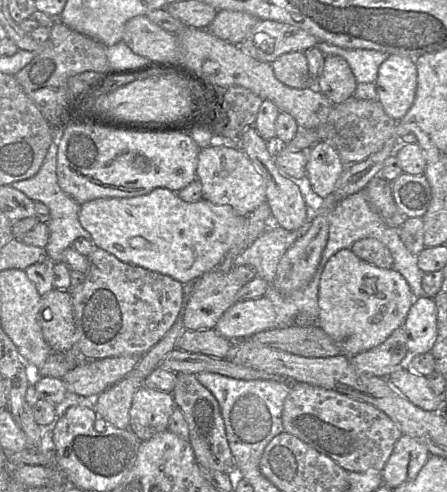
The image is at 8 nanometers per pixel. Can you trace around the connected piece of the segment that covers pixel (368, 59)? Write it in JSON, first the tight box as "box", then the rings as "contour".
{"box":[316,42,389,83],"contour":[[[325,42],[316,44],[325,56],[337,55],[349,64],[358,83],[375,83],[379,66],[389,54],[371,49],[346,49]]]}

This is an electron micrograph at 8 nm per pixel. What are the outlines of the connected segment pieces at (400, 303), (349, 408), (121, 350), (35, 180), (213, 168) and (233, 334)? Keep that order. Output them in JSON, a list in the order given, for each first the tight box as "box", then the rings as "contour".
[{"box":[318,249,415,356],"contour":[[[342,249],[333,255],[326,263],[321,275],[319,286],[319,320],[318,326],[321,327],[340,347],[342,354],[355,356],[361,352],[368,351],[382,344],[397,328],[403,326],[407,314],[415,301],[415,296],[407,282],[400,272],[394,269],[379,268],[372,265],[355,255],[351,249]]]},{"box":[282,383,403,472],"contour":[[[308,383],[290,384],[282,411],[284,431],[351,472],[382,471],[396,442],[403,435],[384,412],[372,404]]]},{"box":[71,247,184,359],"contour":[[[96,247],[88,255],[89,267],[86,272],[85,280],[76,288],[71,288],[73,316],[76,326],[76,344],[75,350],[84,359],[102,359],[107,357],[125,356],[125,355],[144,355],[153,348],[174,325],[184,308],[184,284],[171,278],[170,276],[147,270],[143,267],[132,265],[120,261],[109,252]]]},{"box":[11,141,92,262],"contour":[[[53,141],[47,151],[43,164],[39,171],[32,177],[11,183],[15,189],[23,192],[28,198],[33,201],[44,203],[50,210],[50,219],[47,222],[49,229],[49,240],[45,247],[47,257],[56,262],[61,262],[62,253],[68,247],[71,247],[73,242],[79,238],[92,241],[91,234],[83,228],[79,222],[78,204],[71,196],[66,194],[58,184],[57,178],[57,141]]]},{"box":[196,145,266,216],"contour":[[[213,145],[200,149],[196,178],[202,183],[202,198],[215,205],[231,206],[246,216],[266,201],[266,185],[252,161],[236,145]]]},{"box":[214,296,276,341],"contour":[[[266,296],[240,300],[223,313],[214,329],[222,337],[238,341],[274,328],[276,317],[276,308]]]}]

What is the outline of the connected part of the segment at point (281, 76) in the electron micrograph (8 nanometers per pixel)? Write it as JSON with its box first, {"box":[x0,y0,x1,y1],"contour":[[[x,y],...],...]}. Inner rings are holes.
{"box":[272,51,312,89],"contour":[[[294,51],[282,54],[272,63],[275,77],[283,84],[297,89],[304,89],[312,84],[304,52]]]}

